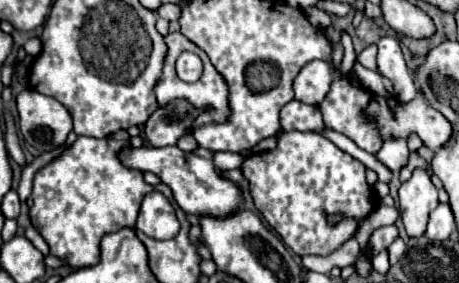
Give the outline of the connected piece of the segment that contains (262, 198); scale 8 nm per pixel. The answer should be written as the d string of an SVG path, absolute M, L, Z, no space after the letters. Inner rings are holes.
M316 132L282 134L274 150L244 158L242 172L250 182L256 208L298 256L334 252L356 234L360 220L374 210L376 198L364 178L366 166ZM324 212L344 212L346 220L330 226Z

